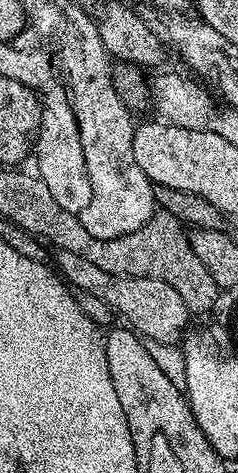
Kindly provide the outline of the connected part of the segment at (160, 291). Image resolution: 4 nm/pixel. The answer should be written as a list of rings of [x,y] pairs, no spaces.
[[[61,249],[54,255],[56,256],[53,262],[54,268],[72,290],[95,295],[97,299],[101,299],[101,303],[111,308],[112,314],[119,316],[120,313],[127,320],[124,322],[140,337],[175,345],[188,332],[189,310],[181,295],[177,295],[177,291],[173,291],[169,283],[161,283],[161,279],[109,275],[109,271],[101,271],[101,267],[81,259],[81,255],[73,255],[73,251]]]

